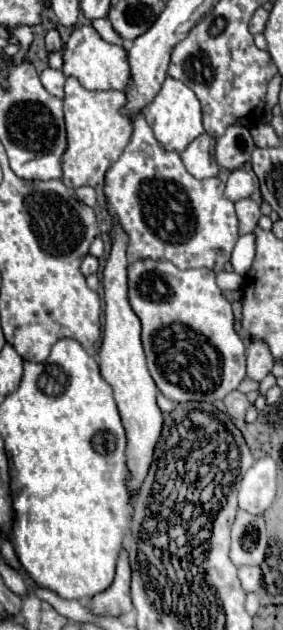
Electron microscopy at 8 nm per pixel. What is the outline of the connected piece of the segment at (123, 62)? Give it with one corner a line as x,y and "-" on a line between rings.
90,24
72,28
72,34
62,50
62,58
64,58
64,66
62,66
64,76
74,76
88,90
110,90
110,88
124,90
128,84
130,70
128,70
126,50
116,44
104,42

